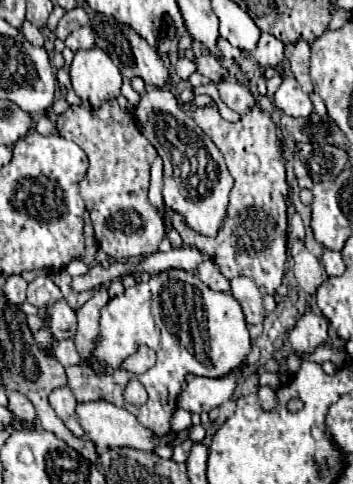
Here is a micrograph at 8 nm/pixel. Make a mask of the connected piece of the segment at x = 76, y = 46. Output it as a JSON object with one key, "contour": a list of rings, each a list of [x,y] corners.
{"contour":[[[82,26],[80,30],[72,32],[68,38],[66,38],[66,46],[76,52],[76,50],[88,50],[88,48],[94,48],[94,30],[90,26]]]}

